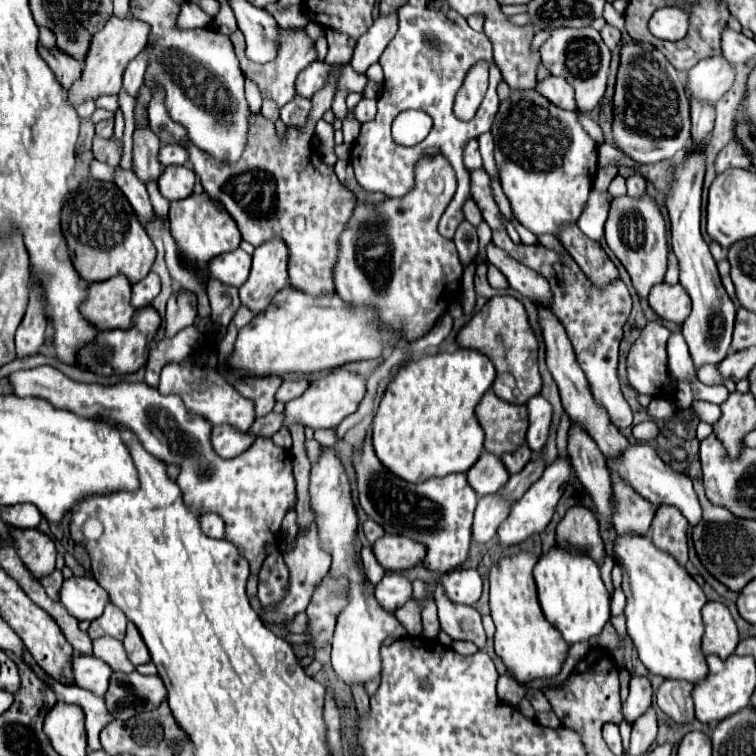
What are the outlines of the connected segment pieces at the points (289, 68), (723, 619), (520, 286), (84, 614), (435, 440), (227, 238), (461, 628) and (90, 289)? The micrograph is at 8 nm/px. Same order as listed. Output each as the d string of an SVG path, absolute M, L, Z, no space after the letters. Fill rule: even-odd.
M277 28L277 30L279 30L279 46L277 46L279 52L277 52L277 58L273 62L267 62L267 64L255 64L245 56L245 38L243 38L241 30L235 30L231 34L231 42L235 46L235 54L239 58L243 74L249 76L253 82L257 82L263 96L269 96L279 106L283 106L295 96L295 78L303 68L307 68L317 58L317 48L315 48L315 42L307 36L305 28L289 28L289 30Z
M707 602L703 606L705 634L701 640L703 654L717 654L721 660L731 656L739 644L739 632L729 610L721 602Z
M493 242L487 244L485 248L489 264L497 266L509 280L509 286L527 296L535 304L543 304L549 308L549 284L533 270L529 270L523 264L517 264L505 250L497 248Z
M71 576L63 582L59 602L77 620L95 620L101 616L109 596L89 576Z
M459 348L453 354L439 352L435 356L425 356L401 368L395 380L387 386L371 426L373 448L381 464L397 478L413 484L469 470L483 452L483 430L475 418L475 406L481 396L491 388L493 380L495 368L491 360L481 352L467 348Z
M205 192L203 194L191 194L189 198L171 202L169 208L169 230L177 244L177 250L181 252L183 260L195 270L197 276L209 278L207 262L213 260L213 256L231 252L239 248L241 234L235 224L235 220L229 216L229 212L215 200L211 200Z
M437 580L433 596L435 596L435 604L439 608L441 630L447 632L453 640L471 640L479 648L483 648L485 646L485 630L481 624L481 614L473 606L453 604L445 596L445 592L441 588L441 580Z
M119 274L103 282L87 286L87 300L81 304L81 314L89 318L97 330L129 328L135 308L131 306L131 284Z

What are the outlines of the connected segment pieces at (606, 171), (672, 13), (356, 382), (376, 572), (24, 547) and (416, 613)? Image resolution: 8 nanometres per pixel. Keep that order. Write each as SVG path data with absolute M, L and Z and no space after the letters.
M615 166L597 170L597 174L595 174L595 182L593 182L593 190L597 190L597 192L607 192L607 186L609 186L609 182L611 182L615 176L617 176Z
M667 8L667 10L657 10L651 18L651 34L663 40L679 40L687 34L689 26L689 14L683 12L681 8Z
M335 368L331 372L327 372L325 376L321 376L319 380L311 382L311 386L295 400L291 400L285 406L285 422L283 426L289 428L293 422L299 422L303 426L309 426L313 430L317 428L335 428L339 426L339 422L343 418L347 418L349 414L353 414L361 400L365 398L367 392L367 380L359 374L359 372L349 372L343 368Z
M363 547L361 550L361 558L367 578L376 586L382 580L386 571L377 562L372 548Z
M11 530L13 546L27 570L35 576L47 576L55 570L55 544L41 530Z
M409 602L401 607L401 610L395 610L395 618L407 628L409 634L421 636L423 626L421 626L421 604L419 602Z

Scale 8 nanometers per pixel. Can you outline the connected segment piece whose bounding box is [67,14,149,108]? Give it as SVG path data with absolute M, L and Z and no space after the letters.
M131 14L127 18L117 18L113 16L103 30L99 30L91 44L89 44L89 52L85 56L83 62L83 72L81 78L73 82L73 88L67 90L67 100L73 108L77 108L83 102L89 100L97 100L99 96L105 94L119 94L121 90L121 80L123 80L123 70L125 66L145 48L147 44L147 34L149 34L149 26L141 20L135 20Z

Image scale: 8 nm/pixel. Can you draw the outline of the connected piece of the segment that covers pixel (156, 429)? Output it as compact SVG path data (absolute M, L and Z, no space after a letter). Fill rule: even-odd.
M37 366L31 370L17 370L9 376L13 384L13 392L17 396L33 396L33 398L43 398L51 402L55 408L63 408L69 412L75 412L85 418L93 416L105 416L105 420L113 420L113 424L123 424L131 432L137 432L141 444L149 454L155 458L161 458L165 464L175 464L179 466L179 476L177 476L177 486L181 488L183 500L193 508L193 512L215 512L225 520L225 536L223 540L231 540L233 546L243 554L243 558L249 562L251 574L257 574L261 570L261 564L267 556L267 546L273 546L277 542L277 534L281 532L281 522L283 516L289 508L295 506L297 494L295 494L295 478L291 472L291 454L273 444L273 440L261 440L257 438L249 450L241 452L235 458L221 458L213 452L211 446L211 430L213 426L207 420L201 420L201 416L193 416L183 404L179 396L163 396L157 392L157 388L143 384L131 384L131 382L119 382L111 386L103 384L85 384L67 378L61 370L53 366Z

